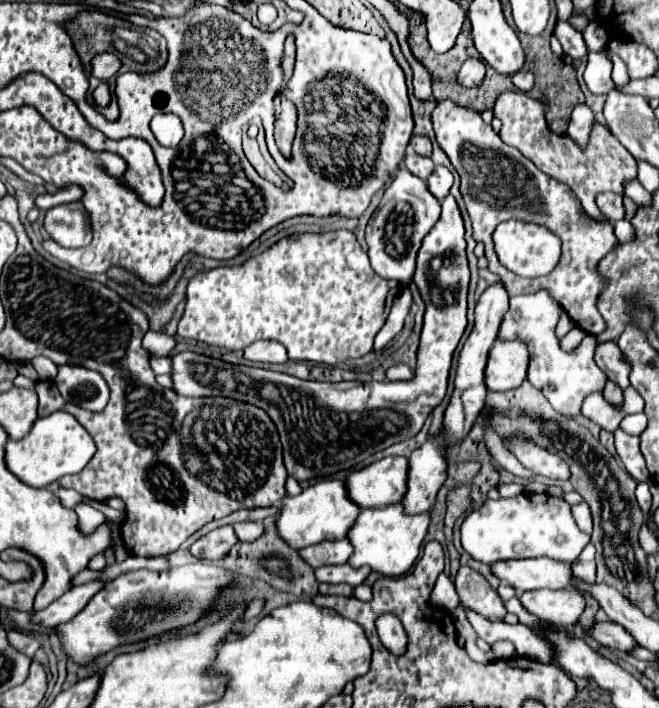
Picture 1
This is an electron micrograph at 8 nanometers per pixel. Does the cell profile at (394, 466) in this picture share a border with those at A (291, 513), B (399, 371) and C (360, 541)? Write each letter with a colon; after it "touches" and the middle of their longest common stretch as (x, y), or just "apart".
A: touches (350, 496)
B: apart
C: touches (382, 506)

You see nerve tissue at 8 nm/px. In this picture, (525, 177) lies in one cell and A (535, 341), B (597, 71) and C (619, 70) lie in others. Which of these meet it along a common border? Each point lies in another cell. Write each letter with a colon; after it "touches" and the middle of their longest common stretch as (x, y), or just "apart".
A: touches (539, 291)
B: apart
C: apart

